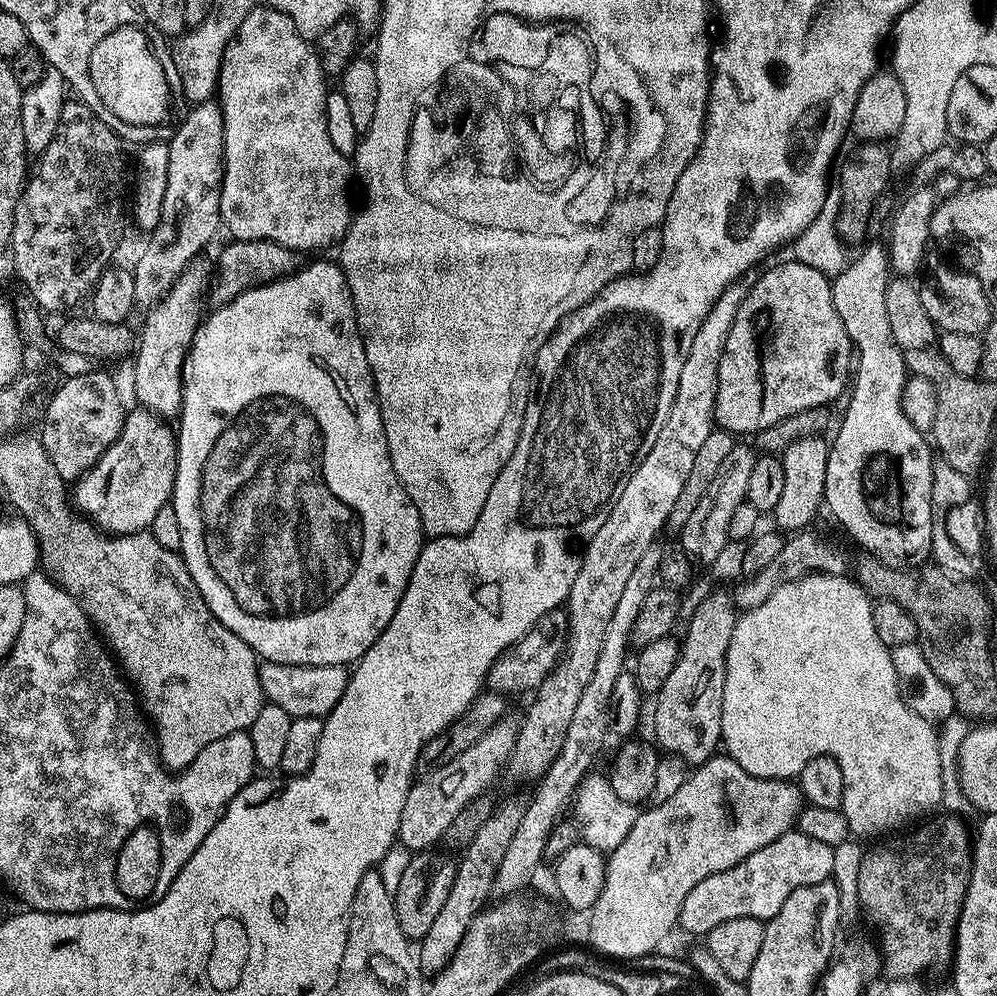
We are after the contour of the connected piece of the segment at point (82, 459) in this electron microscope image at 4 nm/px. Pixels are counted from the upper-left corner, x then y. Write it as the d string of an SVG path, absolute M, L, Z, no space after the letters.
M80 372L72 376L52 396L48 409L44 412L44 425L38 429L38 435L44 452L50 458L54 470L65 482L75 482L96 464L100 455L116 440L124 425L126 407L120 401L120 392L116 384L104 372Z

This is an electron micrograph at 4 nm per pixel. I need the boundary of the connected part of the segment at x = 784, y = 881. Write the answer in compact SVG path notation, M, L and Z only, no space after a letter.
M799 830L787 832L782 838L774 838L770 846L762 846L762 850L754 850L754 854L742 858L738 866L730 866L730 870L710 874L710 878L698 882L698 886L686 894L686 902L682 902L679 927L684 927L692 936L704 938L714 926L722 926L722 922L730 922L730 918L770 921L794 890L832 879L833 870L833 848L826 846L826 842L806 838Z

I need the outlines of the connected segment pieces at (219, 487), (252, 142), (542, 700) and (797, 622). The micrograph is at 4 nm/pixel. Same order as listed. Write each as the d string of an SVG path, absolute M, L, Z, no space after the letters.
M335 259L316 260L280 280L246 288L233 301L212 311L216 312L209 316L207 313L201 319L184 359L184 389L178 413L180 428L178 424L176 432L176 477L170 501L181 530L179 553L218 622L238 634L261 661L294 666L355 665L366 650L374 646L382 630L386 630L390 618L394 618L394 610L398 602L402 602L402 594L426 537L418 510L414 502L410 502L410 494L406 494L390 462L384 419L376 401L376 383L366 362L350 286Z
M257 6L250 10L250 14L246 14L246 18L242 18L242 26L238 26L238 30L234 34L234 38L226 46L226 54L222 58L222 66L220 67L220 77L218 79L218 103L222 110L222 118L224 119L224 177L220 182L220 218L225 229L229 228L233 233L231 234L238 240L254 240L266 239L273 240L280 243L284 247L291 248L297 253L304 254L307 248L328 248L339 245L340 241L348 232L348 228L352 224L352 217L354 215L354 204L352 208L352 200L348 197L348 187L353 187L354 184L354 164L351 159L342 154L338 154L338 149L330 143L330 133L326 130L326 98L330 91L329 85L324 85L326 81L326 73L322 65L320 65L320 58L317 49L313 47L309 41L302 38L302 34L298 34L298 30L294 30L294 22L286 14L282 14L282 10L274 10L267 6Z
M744 282L730 285L722 294L722 298L714 302L702 326L698 326L698 334L694 334L694 343L690 345L690 354L686 354L686 362L682 362L682 378L678 378L678 390L670 406L670 414L666 414L666 423L662 425L654 446L650 446L650 454L646 454L638 470L630 474L630 482L626 482L626 490L622 490L622 498L618 498L614 510L610 510L598 534L594 534L594 538L588 541L583 549L578 578L574 578L574 586L570 586L570 594L566 601L568 639L564 641L564 655L531 697L532 705L529 706L524 721L522 719L519 721L516 745L506 765L507 771L509 773L512 771L520 780L539 781L544 771L554 762L554 758L558 758L558 750L562 750L562 742L566 738L566 726L570 726L570 718L574 718L574 709L578 707L578 697L582 694L582 686L586 686L586 682L590 682L594 674L594 665L598 663L598 650L602 650L602 638L606 638L606 625L610 623L610 617L614 614L618 597L622 595L622 589L625 588L634 566L638 566L638 558L642 558L642 554L646 554L646 550L653 547L655 540L652 539L655 538L656 531L667 525L670 514L674 510L674 502L678 502L678 494L682 494L682 486L686 486L686 478L690 478L694 458L698 455L706 434L712 432L716 415L718 366L722 358L722 350L730 326L734 326L734 318L748 290L749 285Z
M813 574L801 576L798 580L791 580L778 586L778 590L774 590L774 594L770 594L770 598L762 602L762 606L754 606L754 610L740 612L737 615L734 634L730 634L730 646L726 650L726 674L722 686L722 734L720 739L723 751L731 756L734 762L738 762L742 770L746 770L752 776L786 781L799 777L802 766L806 766L806 762L819 756L833 756L838 766L842 766L842 782L844 783L839 809L846 818L849 833L856 838L863 838L862 836L880 838L885 834L895 833L911 825L913 823L911 820L915 816L923 817L928 814L923 814L923 812L938 807L940 799L944 796L944 760L940 757L940 740L936 737L937 729L930 722L926 722L926 718L918 718L918 714L914 714L914 710L906 706L898 686L898 674L894 670L892 653L874 630L872 606L873 601L868 593L855 579L847 575Z

